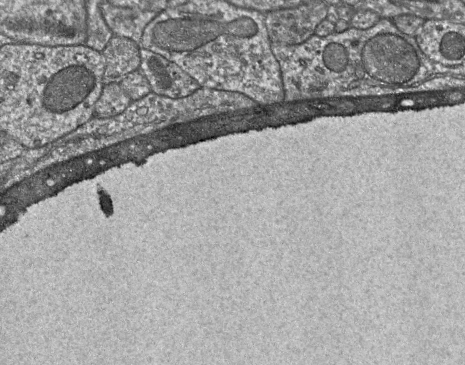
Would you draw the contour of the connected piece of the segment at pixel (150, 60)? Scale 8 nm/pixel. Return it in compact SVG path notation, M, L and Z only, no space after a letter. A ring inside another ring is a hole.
M139 47L138 71L149 82L151 92L170 98L182 98L192 94L200 85L176 63L160 54Z

